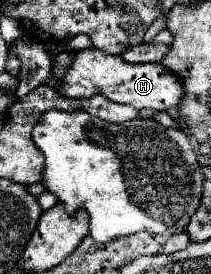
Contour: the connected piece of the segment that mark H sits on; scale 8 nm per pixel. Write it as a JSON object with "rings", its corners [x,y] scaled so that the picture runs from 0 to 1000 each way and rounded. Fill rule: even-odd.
{"rings":[[[445,172],[351,193],[341,245],[275,296],[284,296],[284,310],[265,318],[265,332],[294,354],[417,361],[417,354],[474,339],[540,376],[607,376],[607,383],[645,391],[654,405],[664,398],[787,405],[806,391],[844,391],[844,376],[872,347],[872,325],[863,325],[863,303],[844,296],[844,281],[825,266],[806,266],[796,252],[777,252],[758,230],[626,237],[626,230],[597,230],[578,208],[483,193]]]}

